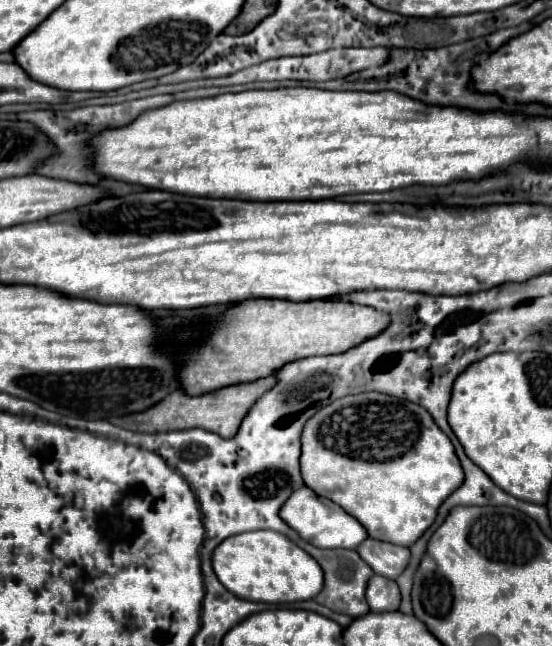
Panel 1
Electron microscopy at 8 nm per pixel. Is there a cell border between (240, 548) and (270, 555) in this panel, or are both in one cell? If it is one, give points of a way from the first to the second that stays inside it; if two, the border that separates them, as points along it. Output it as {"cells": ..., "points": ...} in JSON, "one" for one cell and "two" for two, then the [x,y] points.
{"cells":"one","points":[[242,550]]}

